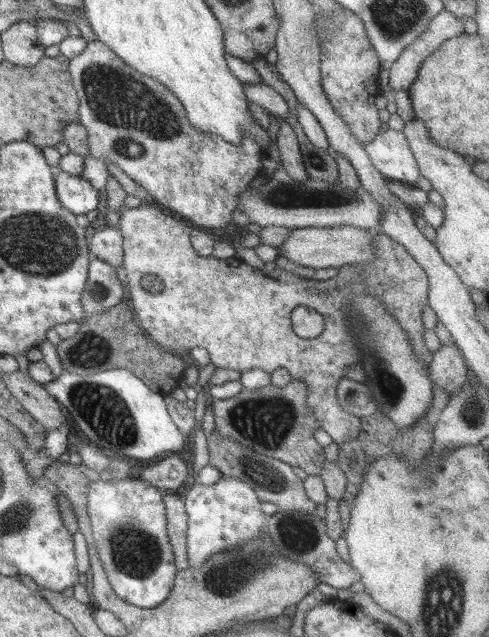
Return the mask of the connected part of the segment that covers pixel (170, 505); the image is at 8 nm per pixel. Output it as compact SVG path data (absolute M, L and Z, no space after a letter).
M166 492L163 495L165 516L167 517L167 534L173 549L174 563L178 571L190 566L188 563L186 538L187 538L187 513L184 507L184 495L179 492Z

